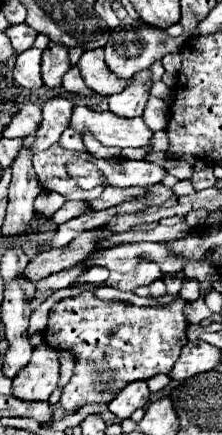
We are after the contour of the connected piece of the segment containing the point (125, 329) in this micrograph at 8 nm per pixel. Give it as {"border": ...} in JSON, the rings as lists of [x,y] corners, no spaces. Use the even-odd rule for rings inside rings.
{"border":[[[82,291],[76,297],[58,301],[50,311],[44,331],[46,343],[54,349],[72,351],[78,361],[76,375],[70,379],[70,389],[62,389],[60,405],[68,413],[74,413],[88,403],[110,403],[116,391],[130,381],[170,373],[180,349],[188,343],[184,307],[186,301],[180,297],[164,307],[136,307],[124,301],[102,301],[94,291]]]}

